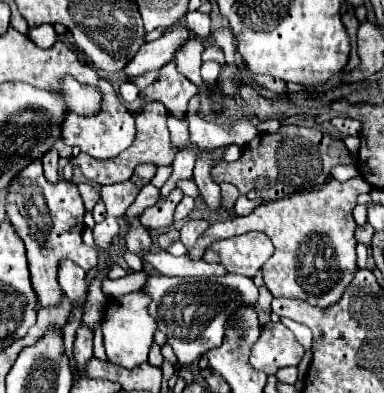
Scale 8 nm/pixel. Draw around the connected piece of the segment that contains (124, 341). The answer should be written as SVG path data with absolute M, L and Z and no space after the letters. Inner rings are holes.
M135 290L125 296L107 300L105 310L103 310L101 332L103 332L103 344L105 344L109 362L123 366L123 368L135 368L135 366L147 362L147 354L153 344L153 334L157 330L155 318L147 312L149 302L151 302L151 298L143 290Z

